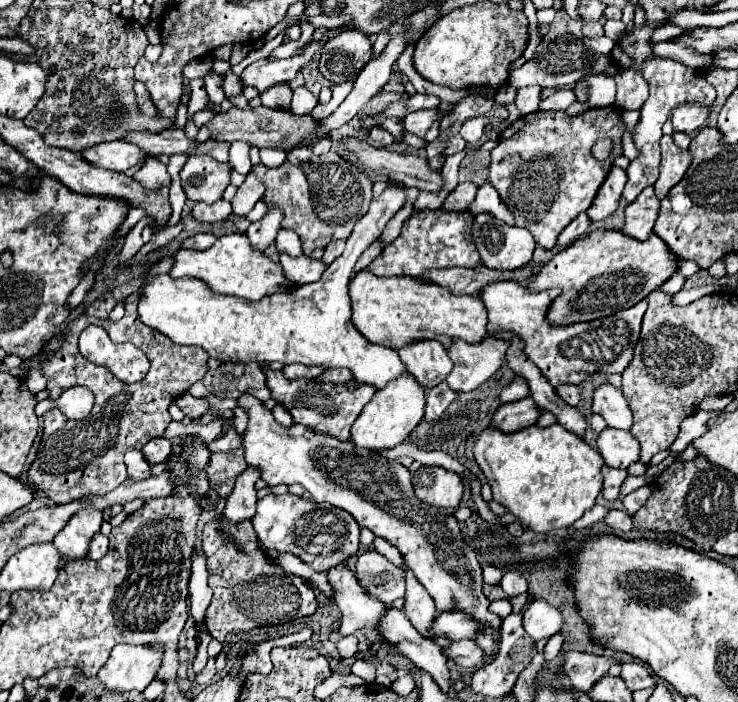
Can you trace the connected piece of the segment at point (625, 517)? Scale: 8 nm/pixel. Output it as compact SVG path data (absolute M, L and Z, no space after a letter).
M618 508L610 510L608 516L604 518L604 522L606 522L608 526L612 526L614 530L624 530L624 532L634 528L634 518L632 518L630 514L626 514L624 510L618 510Z

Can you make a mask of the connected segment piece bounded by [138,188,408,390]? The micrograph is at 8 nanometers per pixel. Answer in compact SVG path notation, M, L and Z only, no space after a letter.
M404 188L400 190L384 190L378 200L370 204L368 214L364 214L358 224L354 226L354 232L346 240L346 250L342 256L338 256L322 274L320 280L302 284L290 292L276 292L272 296L266 296L258 302L242 300L238 296L218 296L206 288L200 280L194 278L170 278L168 274L148 278L146 288L142 290L138 314L140 318L154 330L166 334L172 342L184 344L184 346L202 346L210 358L216 358L220 362L282 362L282 364L304 364L304 366L322 366L322 368L348 368L352 372L352 378L362 384L370 384L374 388L384 388L390 380L396 380L398 376L408 374L406 366L402 364L398 352L394 348L372 344L368 342L350 322L350 296L348 296L348 282L350 274L354 270L356 260L362 256L362 252L380 238L384 226L388 220L404 206L406 194Z

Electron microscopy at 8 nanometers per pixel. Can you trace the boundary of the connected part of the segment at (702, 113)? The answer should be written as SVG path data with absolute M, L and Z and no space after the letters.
M680 104L674 112L672 112L672 126L676 132L698 132L704 122L708 120L712 112L712 106L700 106L700 104Z

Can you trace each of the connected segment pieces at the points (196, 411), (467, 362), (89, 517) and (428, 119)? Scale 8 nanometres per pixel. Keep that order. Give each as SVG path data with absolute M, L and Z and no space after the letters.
M184 392L184 394L176 400L176 406L178 406L186 416L190 416L192 420L194 420L194 418L200 418L200 416L208 410L208 402L206 402L206 400L194 398L194 396L190 396L188 392Z
M486 336L486 340L480 340L478 344L468 344L460 338L452 340L448 356L454 362L454 368L446 376L446 384L460 392L478 388L500 368L508 346L508 340L494 336Z
M88 508L78 514L74 514L68 524L58 532L58 536L52 540L54 548L60 552L60 558L64 562L70 560L82 560L88 556L90 542L96 532L100 532L102 524L102 512Z
M430 108L430 110L418 110L418 112L412 112L404 118L404 128L408 132L414 132L416 136L424 136L426 130L434 124L434 122L440 122L442 118L446 118L449 114L448 112L440 112L438 108Z

